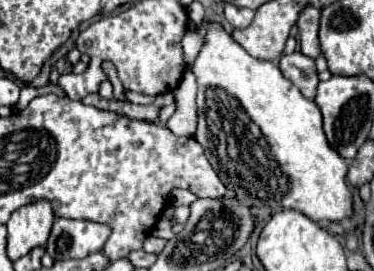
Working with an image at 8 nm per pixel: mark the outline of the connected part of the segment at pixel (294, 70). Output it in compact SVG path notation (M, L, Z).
M292 52L290 56L282 56L278 62L280 72L284 74L284 78L288 78L296 88L300 88L300 92L306 98L314 98L316 96L316 84L318 84L318 72L314 66L314 60L304 56L302 52Z

